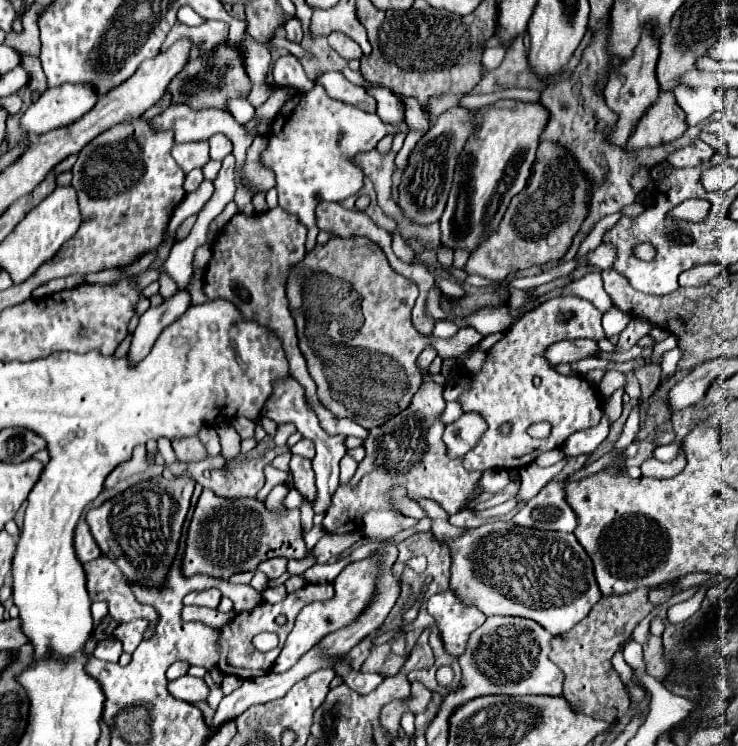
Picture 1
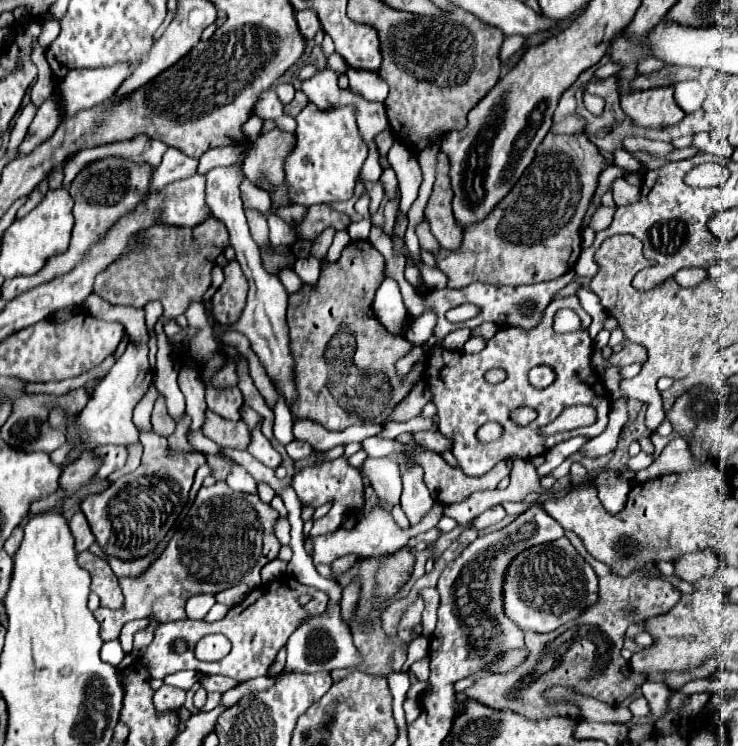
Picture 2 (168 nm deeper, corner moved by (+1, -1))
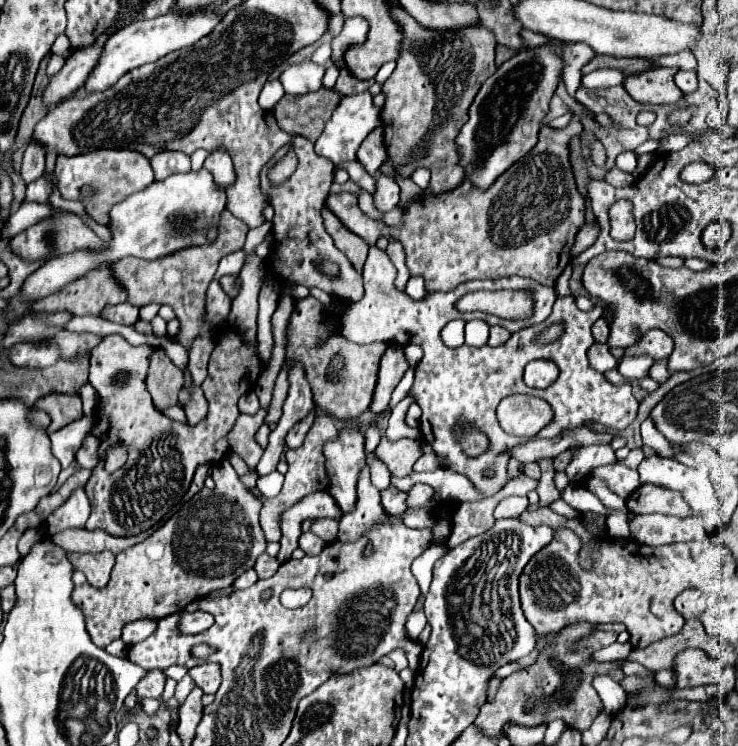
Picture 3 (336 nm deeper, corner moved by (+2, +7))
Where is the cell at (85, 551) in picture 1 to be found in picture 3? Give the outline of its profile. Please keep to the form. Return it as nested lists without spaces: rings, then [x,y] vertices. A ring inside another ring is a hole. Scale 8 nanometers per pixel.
[[[76,489],[70,499],[60,505],[48,519],[46,519],[46,531],[60,533],[64,529],[84,529],[90,515],[90,503],[84,493],[84,489]]]

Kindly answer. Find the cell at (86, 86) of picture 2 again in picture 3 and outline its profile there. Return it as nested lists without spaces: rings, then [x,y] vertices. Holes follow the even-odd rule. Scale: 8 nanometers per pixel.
[[[196,13],[196,15],[188,15],[188,17],[180,17],[180,15],[162,15],[156,19],[138,19],[126,27],[122,27],[120,31],[116,31],[110,41],[106,41],[102,55],[98,59],[98,63],[94,65],[94,69],[90,71],[86,83],[84,83],[84,91],[86,93],[96,93],[96,91],[104,91],[116,85],[116,81],[146,63],[154,63],[160,57],[164,57],[164,53],[172,53],[178,51],[182,47],[188,47],[192,43],[196,43],[200,37],[208,35],[216,25],[218,25],[218,17],[214,15],[206,15],[206,13]]]

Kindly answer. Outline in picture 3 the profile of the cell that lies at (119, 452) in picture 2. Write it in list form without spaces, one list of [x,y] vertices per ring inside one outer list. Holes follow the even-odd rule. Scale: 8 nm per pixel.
[[[88,435],[86,441],[82,443],[82,447],[76,453],[76,461],[80,467],[84,469],[94,469],[100,463],[100,455],[98,455],[98,447],[100,447],[100,439],[94,435]]]

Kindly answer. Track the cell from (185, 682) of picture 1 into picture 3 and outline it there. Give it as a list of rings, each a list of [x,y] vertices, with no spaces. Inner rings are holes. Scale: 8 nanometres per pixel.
[[[158,669],[148,671],[148,675],[136,685],[136,691],[140,697],[152,697],[152,699],[160,699],[162,691],[164,691],[164,683],[166,683],[166,675]]]

